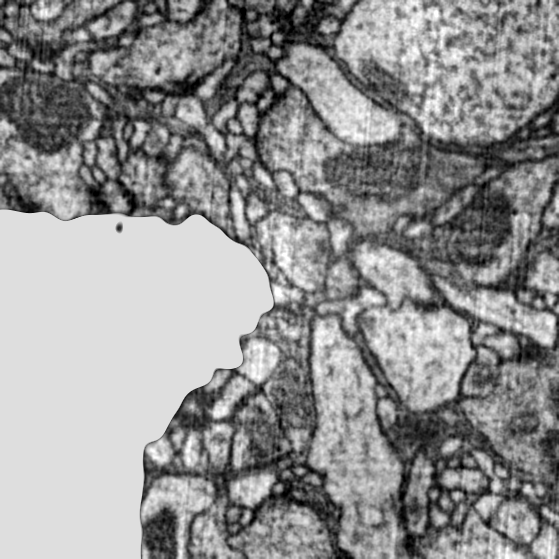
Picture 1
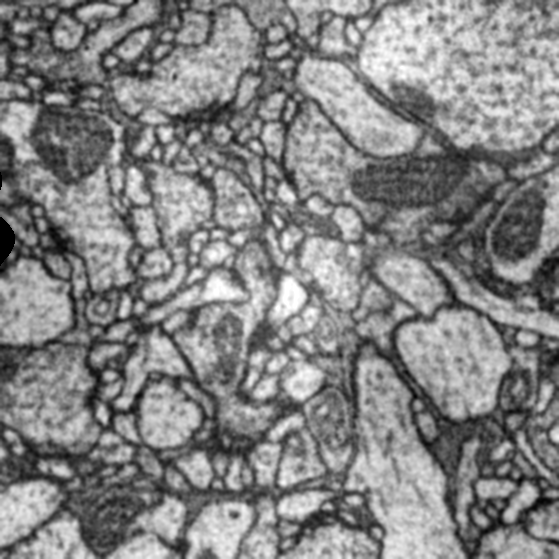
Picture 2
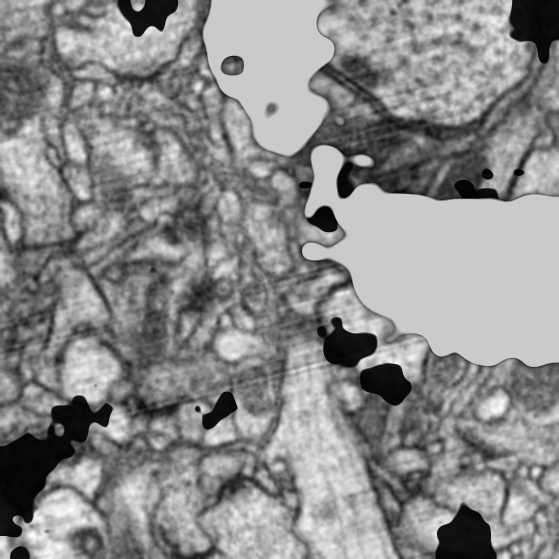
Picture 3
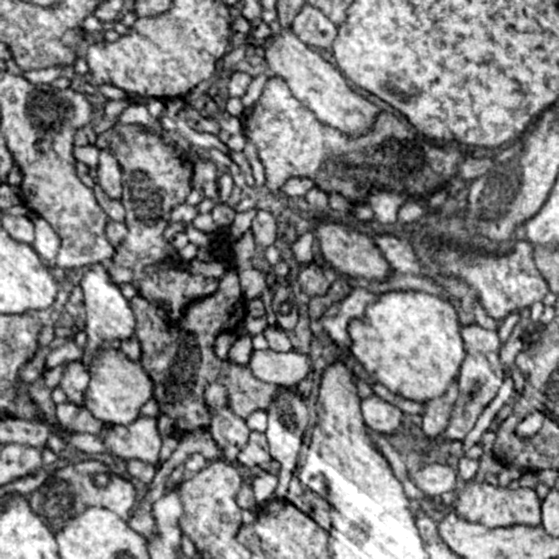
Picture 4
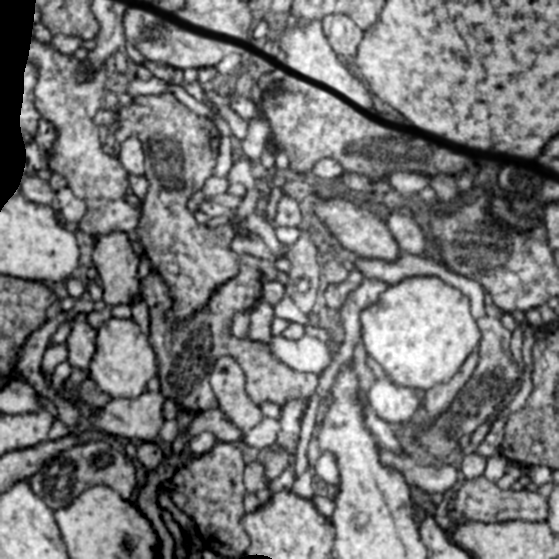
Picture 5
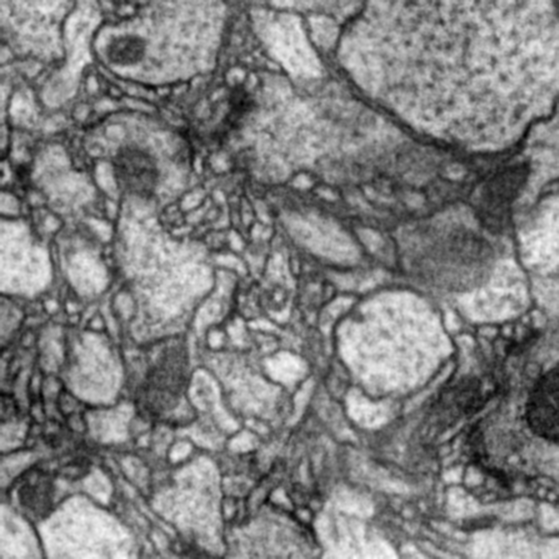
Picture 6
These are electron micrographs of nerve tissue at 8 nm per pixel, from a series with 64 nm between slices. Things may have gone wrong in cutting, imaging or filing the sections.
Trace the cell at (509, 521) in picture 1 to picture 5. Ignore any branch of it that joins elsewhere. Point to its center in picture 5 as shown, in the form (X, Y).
(481, 501)

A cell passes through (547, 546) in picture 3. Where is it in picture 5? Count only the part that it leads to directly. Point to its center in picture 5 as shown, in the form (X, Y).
(505, 545)

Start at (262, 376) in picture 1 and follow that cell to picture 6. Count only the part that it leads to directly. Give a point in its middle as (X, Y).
(287, 370)

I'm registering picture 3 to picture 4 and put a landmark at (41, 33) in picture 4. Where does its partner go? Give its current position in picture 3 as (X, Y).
(8, 14)

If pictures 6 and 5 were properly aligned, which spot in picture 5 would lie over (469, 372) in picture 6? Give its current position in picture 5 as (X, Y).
(494, 359)

